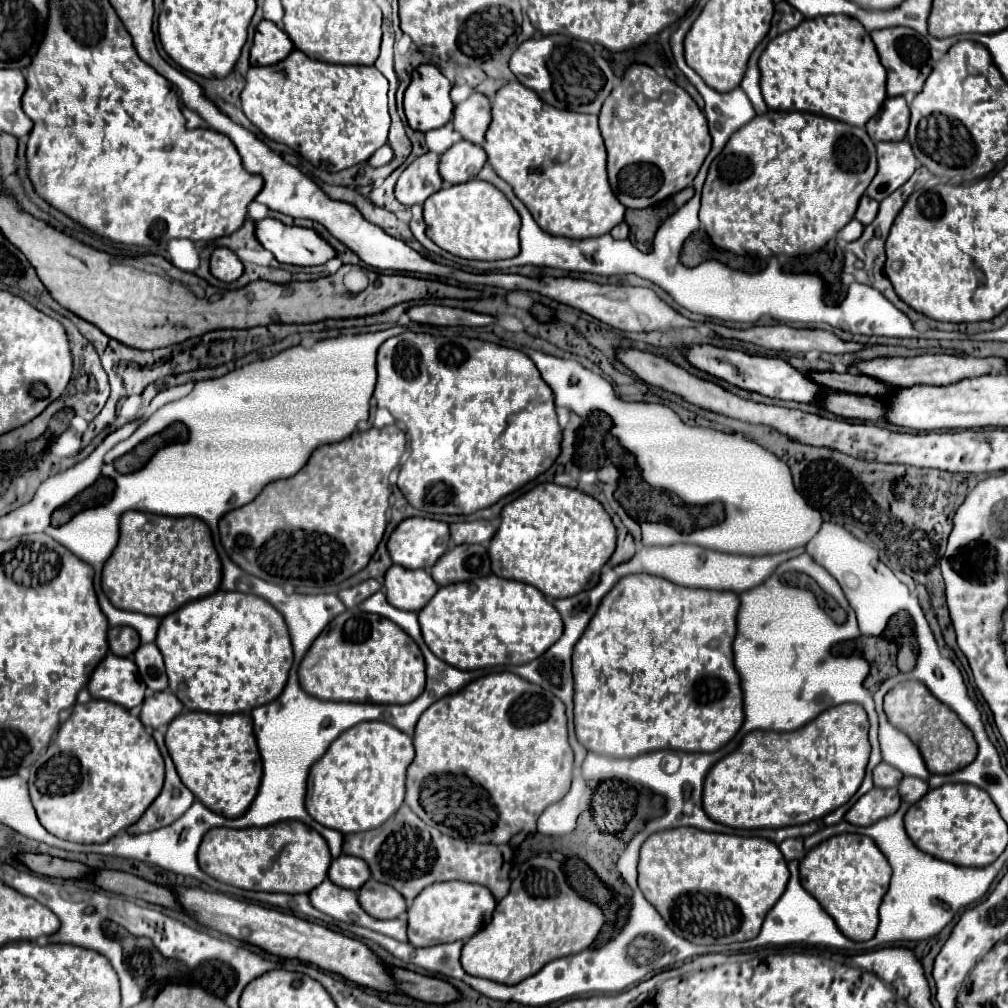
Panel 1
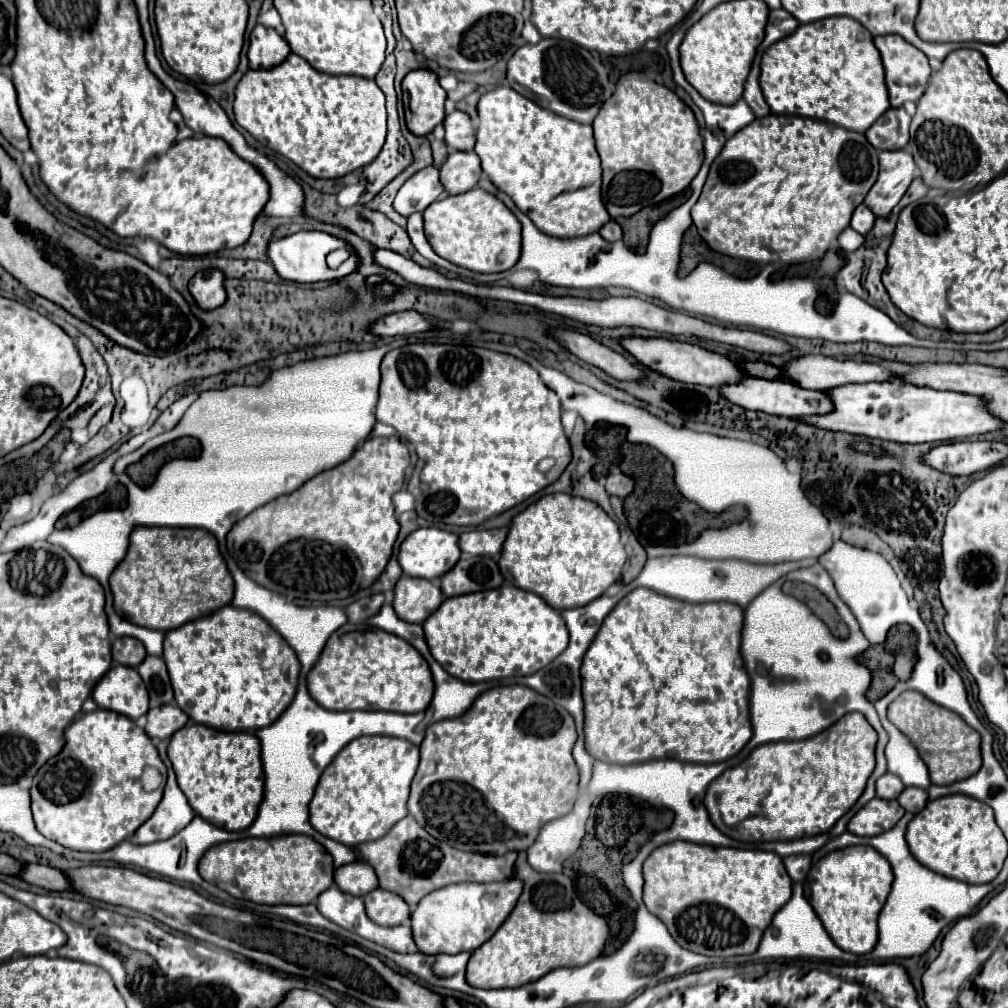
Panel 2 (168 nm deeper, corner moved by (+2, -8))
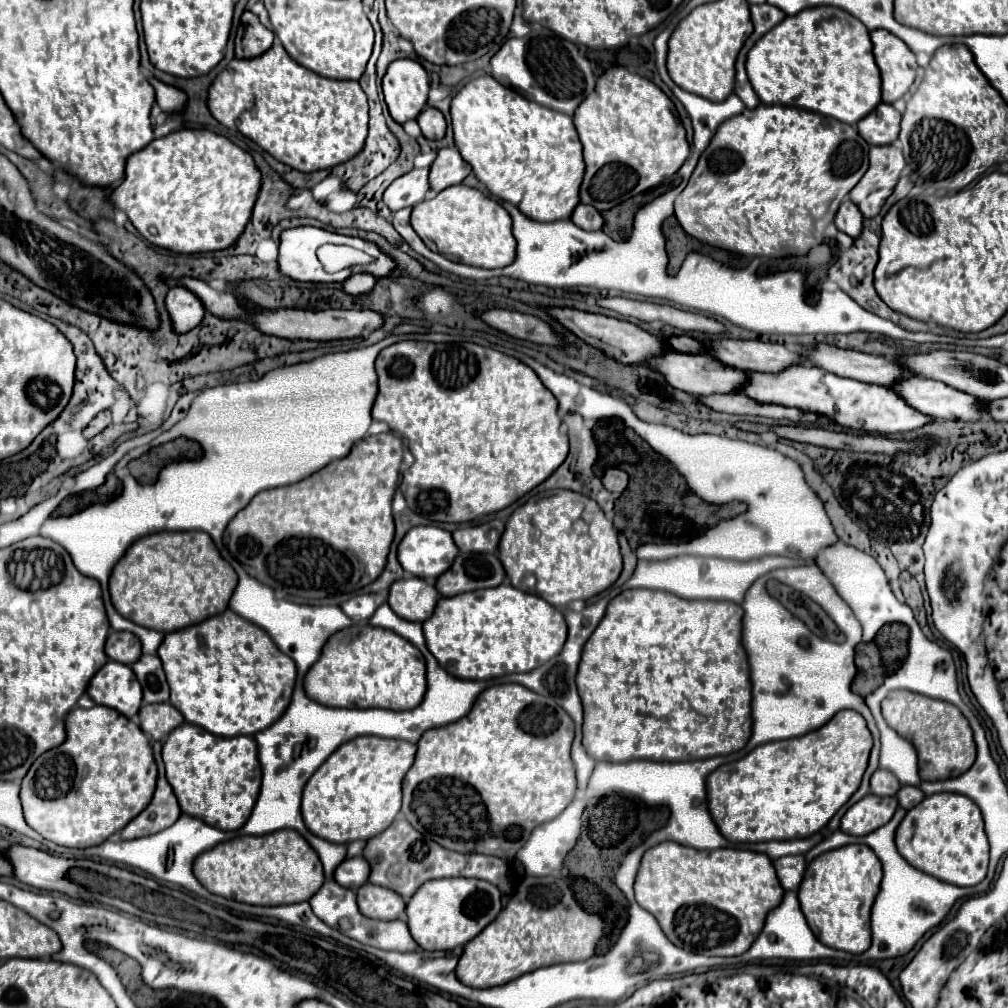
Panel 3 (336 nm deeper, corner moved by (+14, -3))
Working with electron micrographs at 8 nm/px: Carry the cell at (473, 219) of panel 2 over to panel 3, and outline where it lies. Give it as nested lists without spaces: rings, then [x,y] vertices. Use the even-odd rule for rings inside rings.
[[[458,184],[438,192],[432,200],[424,200],[412,210],[412,228],[422,238],[422,242],[436,254],[478,268],[502,268],[514,262],[516,258],[516,238],[512,236],[512,218],[510,214],[494,200],[484,196],[480,190]]]

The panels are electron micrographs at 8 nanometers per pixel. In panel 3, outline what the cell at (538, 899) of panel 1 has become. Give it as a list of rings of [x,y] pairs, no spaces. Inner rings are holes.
[[[526,876],[498,918],[464,946],[456,976],[470,988],[492,988],[542,966],[586,960],[594,954],[602,930],[602,918],[582,910],[562,878]]]

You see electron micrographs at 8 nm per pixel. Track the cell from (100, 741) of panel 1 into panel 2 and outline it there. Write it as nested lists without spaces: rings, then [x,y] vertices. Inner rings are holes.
[[[96,709],[92,713],[78,717],[66,729],[64,737],[66,737],[64,749],[38,769],[34,785],[30,789],[36,829],[44,837],[74,851],[92,851],[92,853],[108,851],[126,837],[130,837],[146,819],[150,819],[150,815],[154,813],[154,809],[162,799],[162,787],[150,793],[142,789],[142,783],[138,779],[142,775],[142,769],[150,765],[156,767],[162,775],[166,775],[166,767],[158,757],[158,751],[152,745],[150,737],[144,733],[144,729],[140,729],[132,719],[118,715],[114,711]]]

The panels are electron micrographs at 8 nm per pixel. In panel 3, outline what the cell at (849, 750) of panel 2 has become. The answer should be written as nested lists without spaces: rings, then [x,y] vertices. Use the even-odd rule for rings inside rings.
[[[840,710],[828,724],[824,724],[822,728],[800,736],[800,738],[792,738],[792,740],[782,740],[782,742],[768,742],[758,746],[756,750],[752,750],[750,754],[746,754],[742,760],[738,760],[734,766],[726,768],[726,772],[714,772],[708,776],[708,806],[710,806],[710,814],[716,822],[716,826],[720,828],[722,836],[728,838],[730,842],[768,842],[768,840],[792,840],[792,838],[808,838],[812,834],[816,834],[820,828],[824,828],[830,818],[850,800],[850,796],[858,790],[862,776],[866,772],[868,766],[868,758],[870,758],[870,750],[872,750],[872,734],[866,728],[866,720],[856,712],[856,710]]]

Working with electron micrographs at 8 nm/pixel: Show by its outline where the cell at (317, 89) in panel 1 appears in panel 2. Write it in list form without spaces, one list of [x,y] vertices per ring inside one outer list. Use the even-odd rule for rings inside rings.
[[[290,57],[272,69],[248,71],[236,87],[234,115],[240,127],[272,151],[288,157],[308,175],[318,179],[338,179],[346,173],[370,163],[382,149],[386,139],[386,107],[384,93],[374,79],[354,75],[328,75],[310,67],[302,57]]]

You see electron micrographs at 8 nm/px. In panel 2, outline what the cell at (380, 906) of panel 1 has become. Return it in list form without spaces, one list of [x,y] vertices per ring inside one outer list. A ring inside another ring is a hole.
[[[374,889],[364,897],[364,905],[366,915],[382,927],[402,925],[410,917],[410,907],[406,905],[406,901],[392,891]]]

